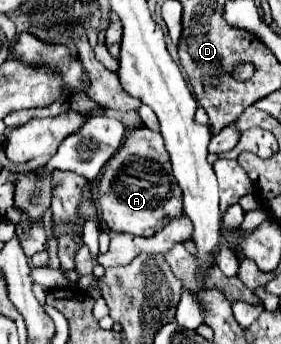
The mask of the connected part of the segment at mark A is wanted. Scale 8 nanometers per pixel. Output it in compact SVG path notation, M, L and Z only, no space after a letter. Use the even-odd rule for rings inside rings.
M148 127L130 129L122 147L104 165L96 185L98 203L104 223L112 231L150 237L160 231L172 217L182 213L182 191L172 175L170 155L158 131Z

